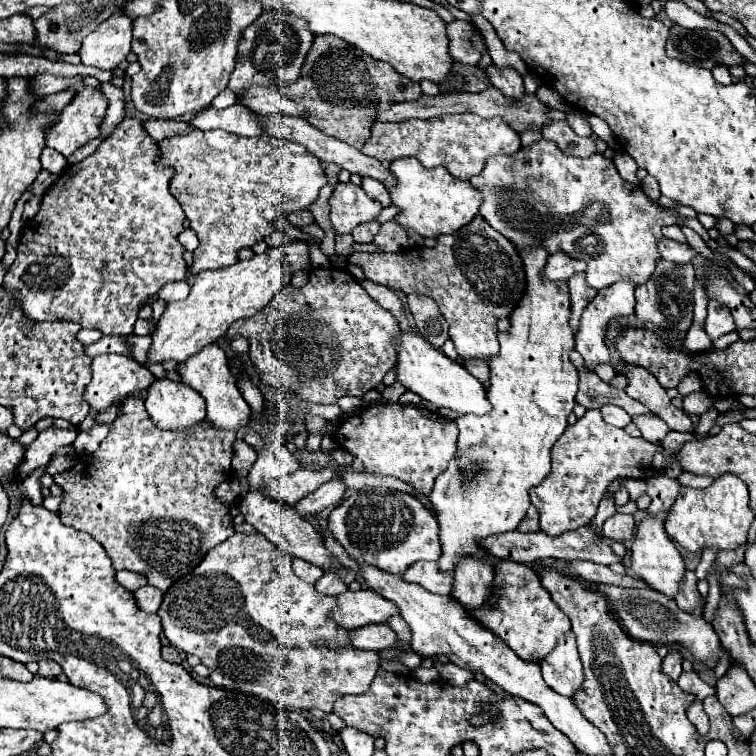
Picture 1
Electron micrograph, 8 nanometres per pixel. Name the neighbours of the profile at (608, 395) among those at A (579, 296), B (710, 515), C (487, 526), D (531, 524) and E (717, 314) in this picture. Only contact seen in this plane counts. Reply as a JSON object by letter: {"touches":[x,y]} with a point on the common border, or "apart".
{"A":"apart","B":"apart","C":{"touches":[577,386]},"D":"apart","E":"apart"}

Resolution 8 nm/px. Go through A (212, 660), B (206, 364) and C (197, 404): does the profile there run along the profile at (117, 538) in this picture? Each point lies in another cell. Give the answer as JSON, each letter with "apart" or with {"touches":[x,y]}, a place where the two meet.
{"A":{"touches":[198,563]},"B":{"touches":[219,428]},"C":{"touches":[167,429]}}

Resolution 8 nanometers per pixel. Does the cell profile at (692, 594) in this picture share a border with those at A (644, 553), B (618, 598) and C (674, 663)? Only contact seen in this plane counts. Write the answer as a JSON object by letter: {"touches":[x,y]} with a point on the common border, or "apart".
{"A":{"touches":[680,583]},"B":{"touches":[685,611]},"C":"apart"}

